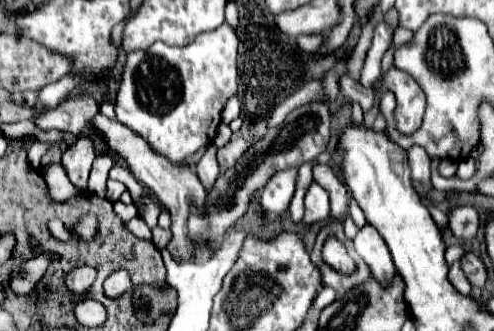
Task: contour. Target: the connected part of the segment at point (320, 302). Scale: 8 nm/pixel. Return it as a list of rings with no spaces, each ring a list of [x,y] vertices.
[[[322,289],[316,297],[314,297],[314,303],[312,303],[312,309],[316,309],[316,311],[322,311],[328,303],[332,303],[336,299],[336,293],[334,293],[334,289]]]

